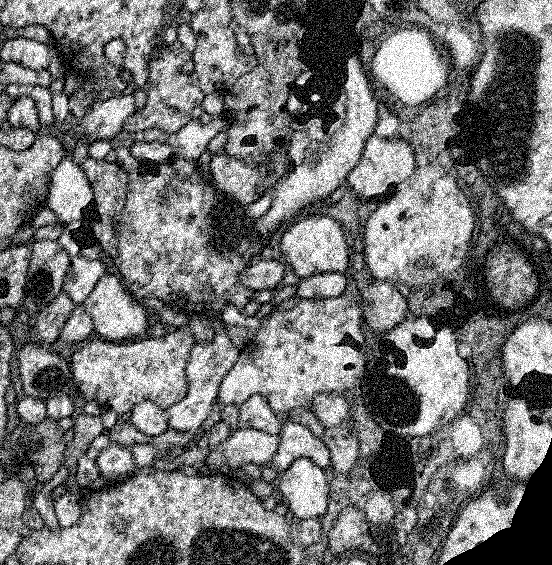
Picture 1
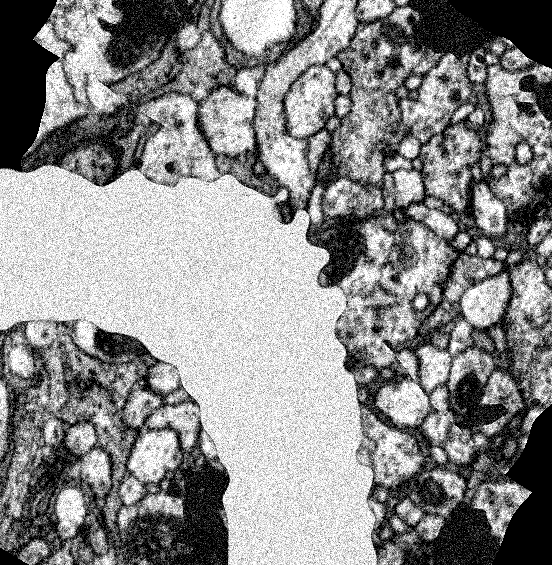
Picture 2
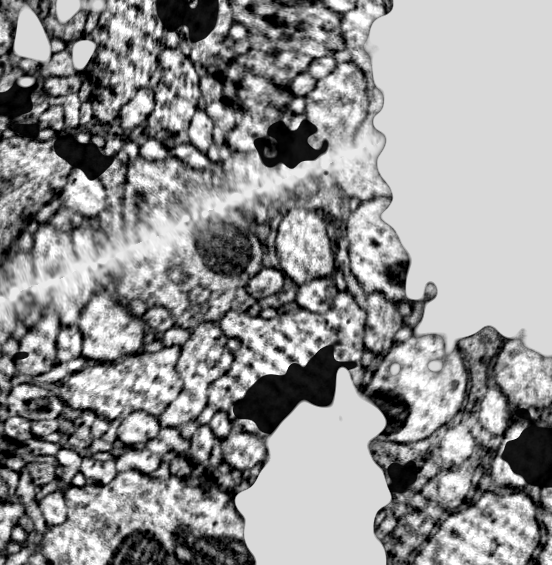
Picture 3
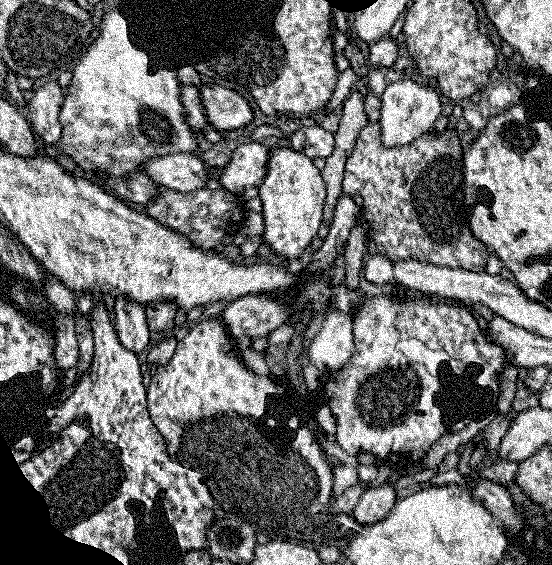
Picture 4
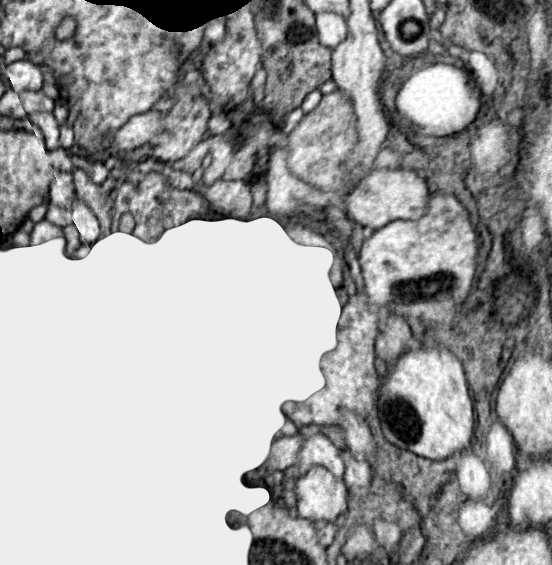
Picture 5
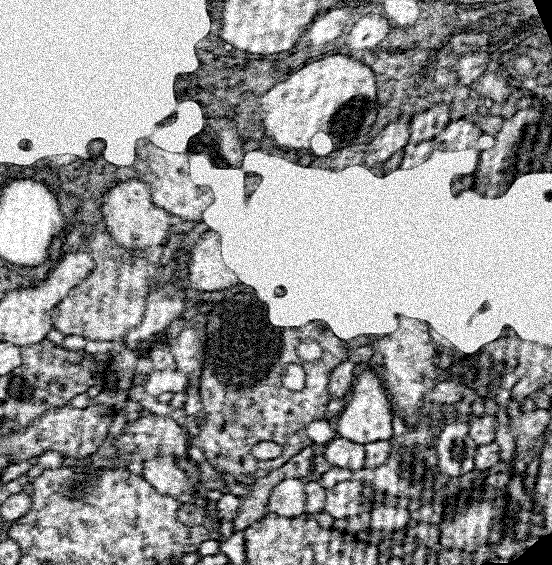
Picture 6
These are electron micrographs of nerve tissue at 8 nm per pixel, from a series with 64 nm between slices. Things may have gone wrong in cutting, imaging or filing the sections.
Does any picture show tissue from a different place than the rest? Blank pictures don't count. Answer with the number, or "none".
4

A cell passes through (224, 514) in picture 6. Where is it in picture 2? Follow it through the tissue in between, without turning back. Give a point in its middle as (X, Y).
(487, 249)

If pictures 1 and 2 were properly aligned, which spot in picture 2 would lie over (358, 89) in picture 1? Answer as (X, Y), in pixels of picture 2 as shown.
(292, 63)

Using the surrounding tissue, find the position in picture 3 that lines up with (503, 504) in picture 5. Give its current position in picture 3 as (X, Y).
(487, 471)

